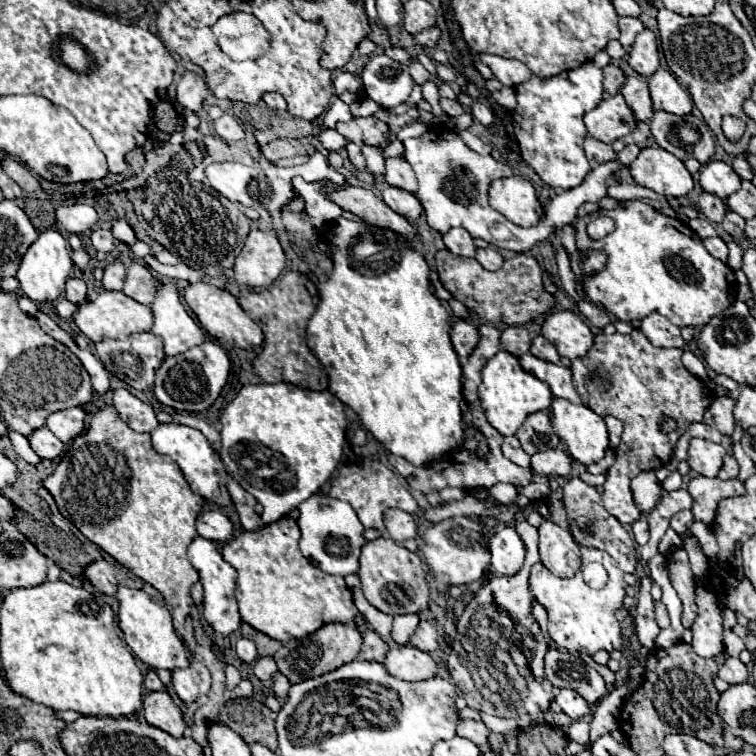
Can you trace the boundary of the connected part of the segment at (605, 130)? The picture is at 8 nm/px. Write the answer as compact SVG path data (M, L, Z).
M623 94L605 98L601 104L585 114L585 126L589 136L605 144L613 144L615 140L631 134L637 124L639 120L635 112L627 106Z

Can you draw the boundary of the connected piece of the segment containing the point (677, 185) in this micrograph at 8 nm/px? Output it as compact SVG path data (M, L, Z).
M643 148L629 170L639 186L663 196L681 198L693 190L693 178L683 162L663 148Z

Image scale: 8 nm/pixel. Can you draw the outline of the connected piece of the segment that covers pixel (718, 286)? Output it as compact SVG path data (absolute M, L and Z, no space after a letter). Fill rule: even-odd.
M625 200L621 210L599 210L585 218L577 218L573 222L573 226L575 226L579 250L593 248L593 250L603 250L609 256L605 270L601 270L595 276L589 276L585 280L585 284L583 284L585 296L593 304L605 308L607 312L615 314L623 322L643 320L651 312L659 312L679 328L681 326L705 326L713 316L721 314L735 302L737 280L735 280L733 270L725 262L713 258L707 252L707 248L703 246L703 240L685 222L663 216L653 206L649 206L641 200ZM597 216L609 216L615 222L615 230L601 240L593 240L587 234L587 224Z

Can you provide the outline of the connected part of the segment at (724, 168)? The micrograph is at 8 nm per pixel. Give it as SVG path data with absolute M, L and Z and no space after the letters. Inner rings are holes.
M711 160L701 168L699 184L705 192L715 194L721 200L727 200L731 194L735 194L741 188L741 178L735 174L735 170L729 164L721 160Z

